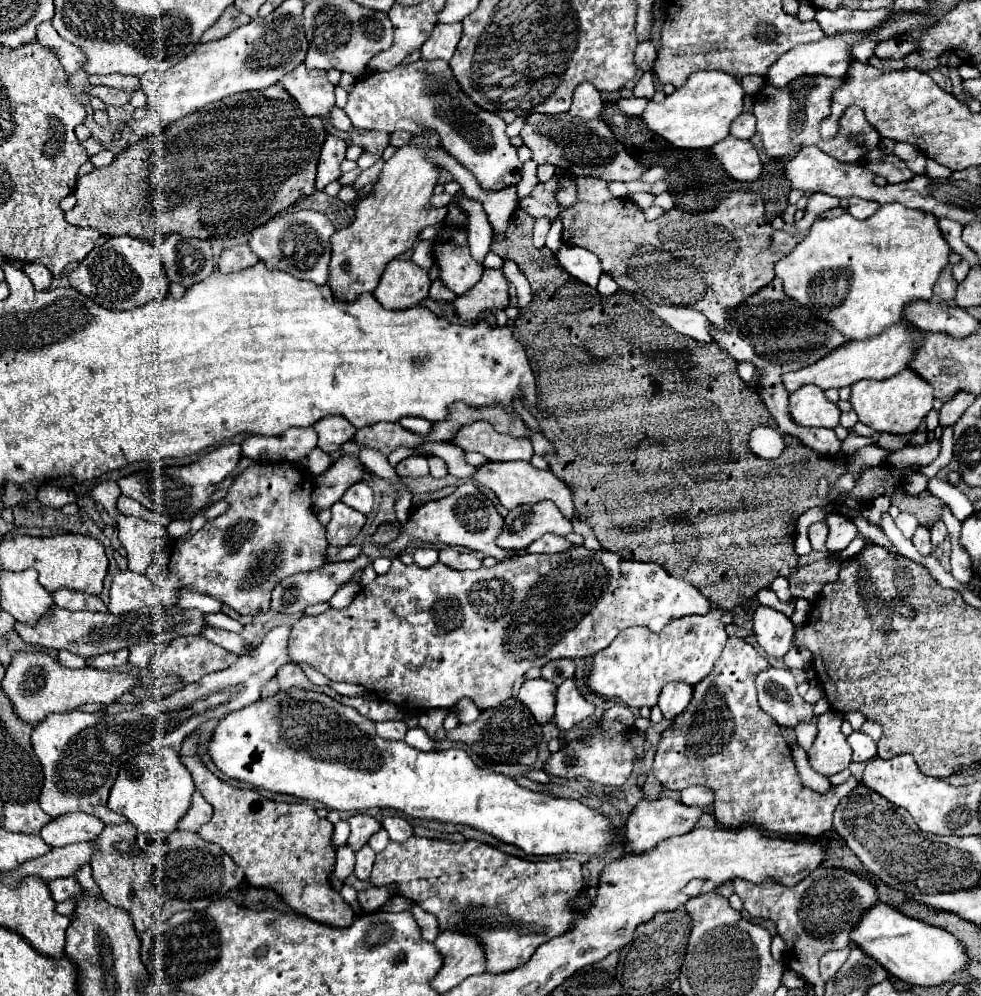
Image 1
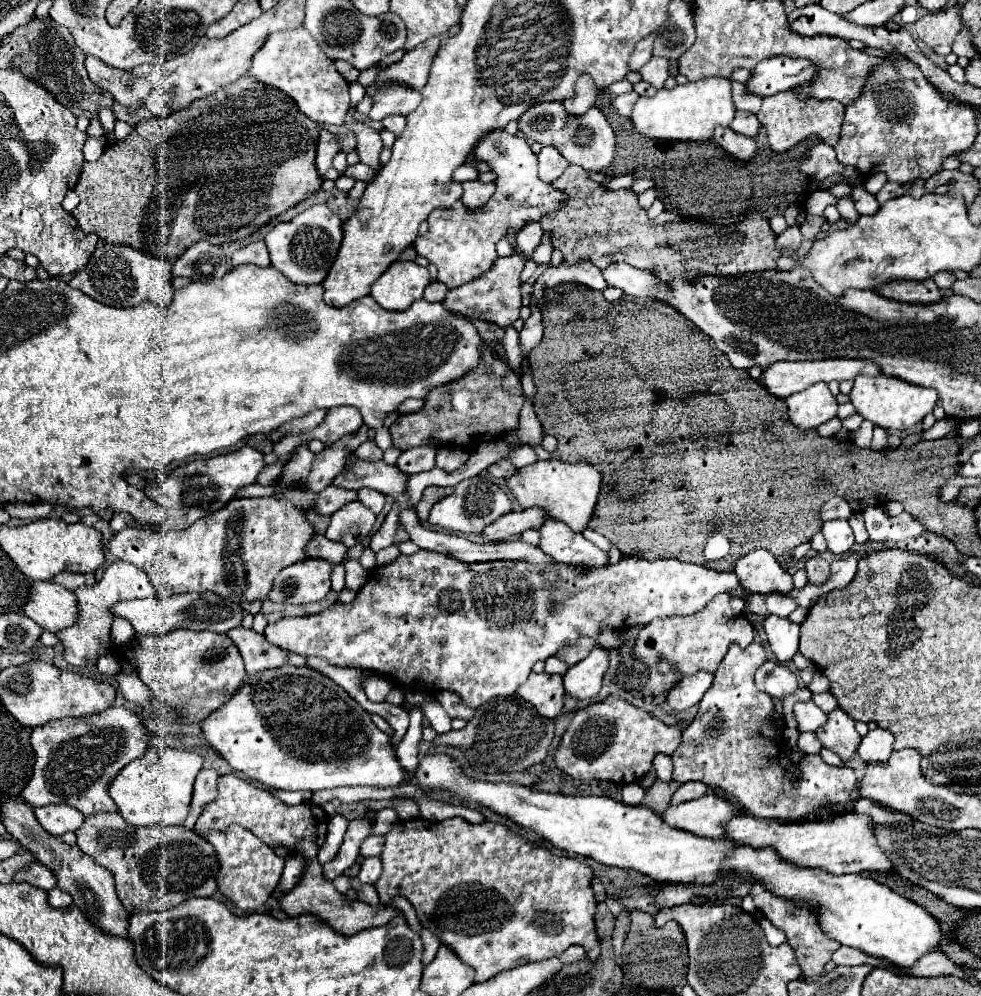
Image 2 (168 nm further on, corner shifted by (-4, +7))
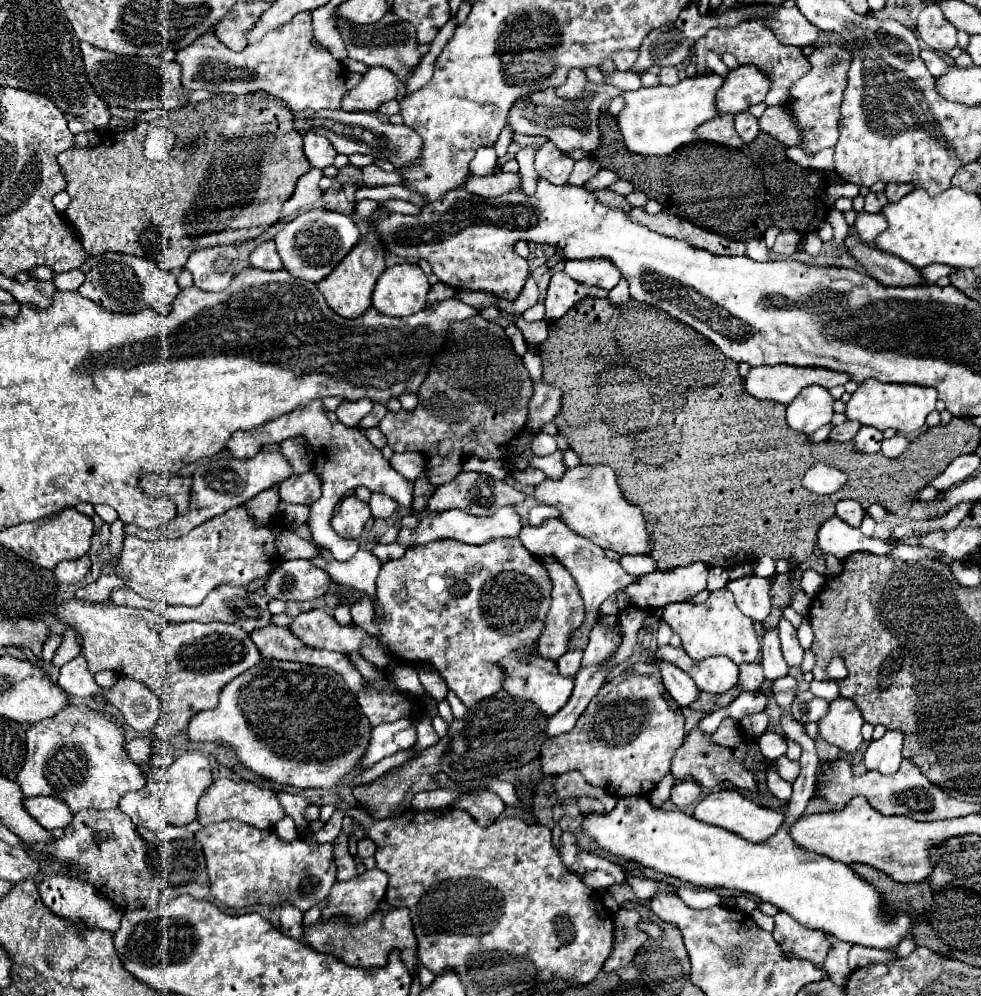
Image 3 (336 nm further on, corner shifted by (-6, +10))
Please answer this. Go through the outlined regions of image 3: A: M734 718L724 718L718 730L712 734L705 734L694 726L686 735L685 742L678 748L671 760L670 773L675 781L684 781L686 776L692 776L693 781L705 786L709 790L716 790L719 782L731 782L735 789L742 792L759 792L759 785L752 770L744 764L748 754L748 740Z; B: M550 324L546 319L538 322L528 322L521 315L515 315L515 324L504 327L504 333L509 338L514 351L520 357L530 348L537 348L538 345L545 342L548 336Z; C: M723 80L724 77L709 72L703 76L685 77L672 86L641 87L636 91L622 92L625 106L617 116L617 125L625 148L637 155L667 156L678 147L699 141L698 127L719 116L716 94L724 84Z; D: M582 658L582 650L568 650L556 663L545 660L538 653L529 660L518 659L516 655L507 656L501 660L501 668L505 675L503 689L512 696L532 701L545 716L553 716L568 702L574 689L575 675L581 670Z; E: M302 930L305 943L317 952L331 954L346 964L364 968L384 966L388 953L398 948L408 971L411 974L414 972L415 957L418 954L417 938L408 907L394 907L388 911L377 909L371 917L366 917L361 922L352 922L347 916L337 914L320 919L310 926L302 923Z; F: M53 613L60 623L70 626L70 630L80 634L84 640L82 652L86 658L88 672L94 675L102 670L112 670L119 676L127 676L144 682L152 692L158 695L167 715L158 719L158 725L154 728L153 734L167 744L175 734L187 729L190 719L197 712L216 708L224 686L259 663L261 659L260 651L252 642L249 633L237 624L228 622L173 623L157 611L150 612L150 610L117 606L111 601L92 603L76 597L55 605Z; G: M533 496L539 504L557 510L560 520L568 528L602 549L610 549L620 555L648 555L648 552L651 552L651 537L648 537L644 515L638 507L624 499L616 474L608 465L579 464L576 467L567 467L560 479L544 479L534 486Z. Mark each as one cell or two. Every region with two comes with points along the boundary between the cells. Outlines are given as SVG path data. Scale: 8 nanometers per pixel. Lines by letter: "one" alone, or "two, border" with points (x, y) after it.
A: one
B: two, border (514, 325), (521, 332), (525, 342), (530, 347)
C: one
D: two, border (556, 663), (555, 668), (562, 675), (574, 677)
E: one
F: one
G: one

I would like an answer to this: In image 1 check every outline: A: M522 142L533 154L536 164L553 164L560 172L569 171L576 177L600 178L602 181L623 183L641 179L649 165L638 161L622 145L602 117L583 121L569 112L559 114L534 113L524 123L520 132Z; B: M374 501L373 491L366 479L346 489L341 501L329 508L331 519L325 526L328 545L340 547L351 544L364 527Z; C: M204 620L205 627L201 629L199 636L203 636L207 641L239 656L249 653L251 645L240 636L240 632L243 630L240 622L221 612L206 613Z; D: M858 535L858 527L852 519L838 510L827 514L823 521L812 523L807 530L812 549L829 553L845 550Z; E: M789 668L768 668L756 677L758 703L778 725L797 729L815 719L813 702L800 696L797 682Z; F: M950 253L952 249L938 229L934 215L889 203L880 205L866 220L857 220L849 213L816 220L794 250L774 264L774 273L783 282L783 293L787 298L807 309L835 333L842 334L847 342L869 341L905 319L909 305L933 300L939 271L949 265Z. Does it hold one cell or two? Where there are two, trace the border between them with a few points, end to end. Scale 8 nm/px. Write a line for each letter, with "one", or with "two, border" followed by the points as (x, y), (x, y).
A: one
B: two, border (340, 501), (353, 507), (366, 515)
C: two, border (205, 625), (222, 627), (239, 634)
D: two, border (825, 520), (828, 528), (825, 540), (827, 549)
E: one
F: one

